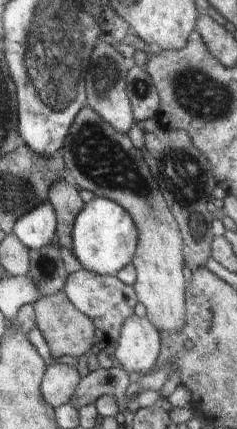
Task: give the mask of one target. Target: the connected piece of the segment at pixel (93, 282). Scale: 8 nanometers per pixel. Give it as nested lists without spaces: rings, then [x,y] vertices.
[[[85,269],[70,273],[62,291],[81,313],[88,315],[94,321],[97,342],[110,346],[119,343],[123,325],[133,315],[133,309],[139,300],[136,289],[125,285],[117,276],[93,274],[92,271]]]

